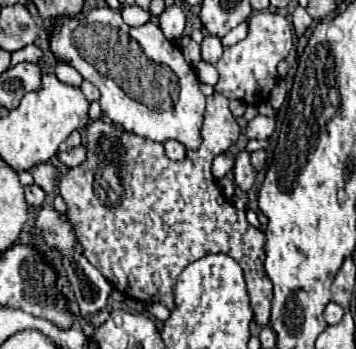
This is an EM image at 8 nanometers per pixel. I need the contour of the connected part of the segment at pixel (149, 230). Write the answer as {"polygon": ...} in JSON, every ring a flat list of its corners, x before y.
{"polygon":[[214,93,214,95,206,97,206,113,204,113,204,127,202,127,202,145,200,145,198,151,188,151,184,161,172,161,172,159,168,159,166,153,164,153,162,143,156,143,156,141,146,139,146,137,138,137,138,135,134,135,134,133,128,133,128,131,124,131,124,129,120,129,120,127,112,125,112,123,100,121,100,119,98,119,98,121,92,121,92,123,86,127,86,133,88,133,88,137,86,137,86,147,88,147,88,157,86,157,86,161,84,161,80,167,74,167,74,169,70,169,66,175,62,175,62,179,60,179,60,183,58,183,58,191,60,191,60,195,62,195,62,199,64,199,66,207,68,207,68,217,70,217,70,221,74,223,74,229,76,229,76,235,78,235,82,247,84,247,86,259,88,259,88,261,90,261,90,263,92,263,92,265,94,265,94,267,120,291,120,293,126,293,126,297,138,299,138,301,148,303,148,305,152,305,152,303,162,303,162,305,166,305,166,307,172,311,172,309,174,309,174,285,176,285,176,281,178,281,178,275,184,271,184,267,186,267,188,263,192,263,192,261,204,257,204,255,210,255,210,253,226,253,226,255,230,255,232,259,236,259,236,263,238,263,238,265,242,267,242,271,244,271,246,285,248,285,248,295,250,295,250,307,252,307,252,313,254,313,254,321,256,321,260,327,268,325,268,321,270,321,272,283,268,281,268,277,266,277,266,273,264,273,264,263,262,263,262,261,264,261,264,233,262,233,260,229,252,227,252,225,246,221,244,211,238,211,238,213,236,213,236,207,224,197,222,189,218,187,218,183,216,183,216,179,212,177,212,171,210,171,210,165,212,165,212,159,214,159,212,149,230,149,230,147,238,141,238,135,240,135,240,127,238,127,234,115,232,115,230,109,228,109,228,99,226,99,224,95,220,95,220,93]]}

